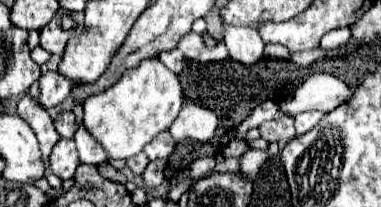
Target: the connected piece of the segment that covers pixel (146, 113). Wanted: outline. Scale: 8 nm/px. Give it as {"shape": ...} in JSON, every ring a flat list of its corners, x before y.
{"shape":[[148,58,142,60,138,68,124,72,124,76,104,92,84,100,84,124,106,148,110,160,126,160,138,154,154,136,170,128,182,108,182,98,178,76,158,58]]}

